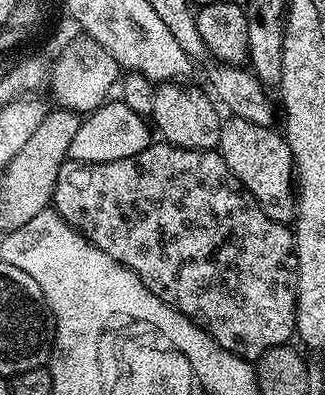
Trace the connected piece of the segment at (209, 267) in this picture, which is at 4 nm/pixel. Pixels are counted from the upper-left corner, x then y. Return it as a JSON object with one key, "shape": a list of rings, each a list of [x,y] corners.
{"shape":[[[162,140],[152,141],[137,156],[129,156],[125,160],[109,160],[105,164],[89,164],[88,162],[66,161],[57,172],[57,184],[53,209],[60,214],[67,224],[78,230],[87,241],[97,248],[105,248],[105,253],[113,256],[125,268],[129,268],[139,279],[143,281],[148,295],[153,299],[160,298],[166,305],[190,318],[195,325],[200,326],[221,348],[233,352],[239,358],[254,360],[260,358],[269,348],[288,345],[296,333],[295,305],[299,299],[299,265],[297,264],[297,252],[295,251],[295,235],[292,227],[285,222],[269,220],[265,212],[253,200],[253,196],[240,184],[237,176],[225,164],[223,155],[218,149],[213,150],[186,150],[180,146],[173,146]]]}

